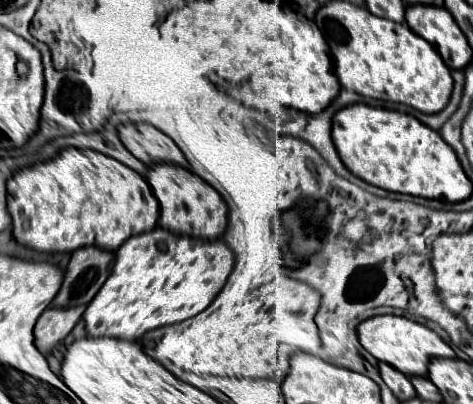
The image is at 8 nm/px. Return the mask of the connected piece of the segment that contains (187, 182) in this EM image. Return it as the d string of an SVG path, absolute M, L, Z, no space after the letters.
M155 163L149 169L147 183L159 201L159 225L171 233L197 237L197 239L219 239L227 225L227 205L221 195L207 185L201 177L195 177L185 167L175 163Z

